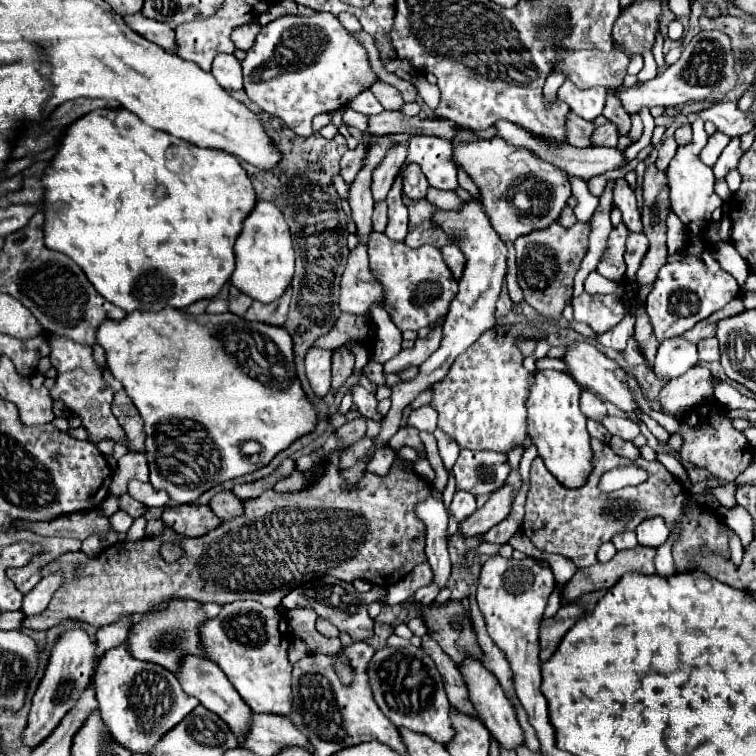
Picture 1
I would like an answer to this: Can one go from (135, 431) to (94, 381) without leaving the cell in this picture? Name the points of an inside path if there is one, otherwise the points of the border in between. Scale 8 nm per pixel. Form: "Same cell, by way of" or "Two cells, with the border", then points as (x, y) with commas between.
Two cells, with the border (115, 392), (111, 411), (120, 423), (120, 426), (126, 431), (130, 449)

